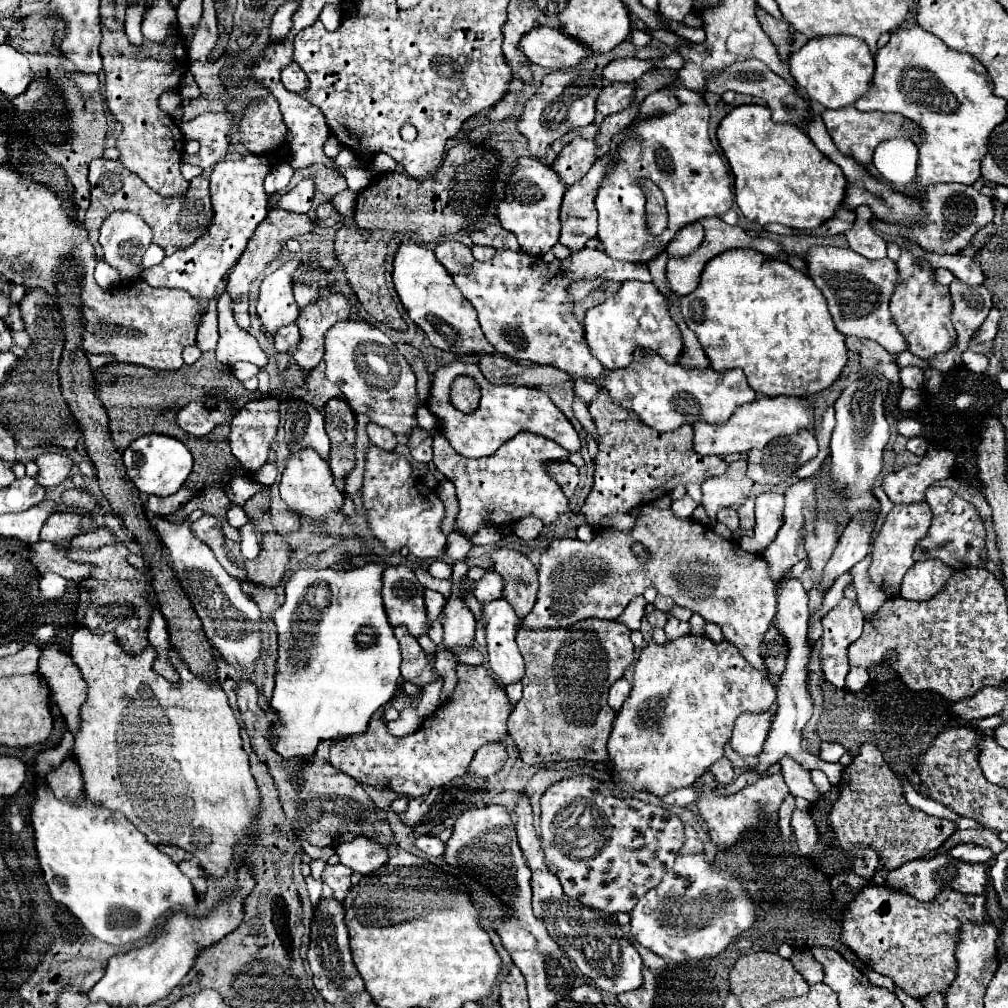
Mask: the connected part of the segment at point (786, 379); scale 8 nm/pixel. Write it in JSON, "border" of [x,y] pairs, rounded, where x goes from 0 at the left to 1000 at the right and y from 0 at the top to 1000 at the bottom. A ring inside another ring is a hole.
{"border":[[[731,246],[701,260],[688,292],[676,296],[676,310],[682,323],[691,331],[707,367],[735,365],[743,383],[757,393],[807,393],[822,385],[840,361],[836,331],[830,331],[820,300],[803,274],[785,266],[779,258]]]}

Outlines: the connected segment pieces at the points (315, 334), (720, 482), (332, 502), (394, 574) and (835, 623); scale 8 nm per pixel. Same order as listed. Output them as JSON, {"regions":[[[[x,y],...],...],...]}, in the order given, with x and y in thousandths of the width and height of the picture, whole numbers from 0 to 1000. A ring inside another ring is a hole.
{"regions":[[[[318,290],[314,298],[299,306],[299,339],[291,347],[291,357],[301,367],[313,365],[320,357],[320,333],[326,323],[346,315],[348,300],[344,294]]],[[[731,456],[723,460],[721,468],[709,474],[701,474],[695,480],[697,486],[697,502],[703,506],[703,522],[709,522],[709,510],[715,504],[731,504],[739,494],[745,492],[747,476],[741,472],[741,456]]],[[[303,444],[293,450],[287,450],[279,478],[277,478],[277,488],[279,488],[279,494],[285,498],[287,506],[295,510],[303,510],[305,514],[320,520],[322,524],[326,524],[330,530],[338,532],[340,536],[346,534],[350,522],[344,520],[344,512],[336,508],[340,500],[340,488],[336,488],[336,484],[332,482],[326,460],[311,444]]],[[[384,562],[380,565],[380,599],[386,619],[402,621],[412,633],[424,627],[424,605],[420,581],[406,562]]],[[[836,593],[826,605],[816,611],[814,631],[814,661],[818,675],[828,683],[838,683],[838,671],[844,665],[840,655],[840,643],[856,627],[856,607],[846,597]]]]}

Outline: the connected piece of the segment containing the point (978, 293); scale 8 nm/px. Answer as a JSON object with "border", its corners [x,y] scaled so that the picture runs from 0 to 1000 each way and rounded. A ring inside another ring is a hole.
{"border":[[[945,278],[941,282],[941,290],[945,298],[943,319],[951,333],[951,343],[959,345],[963,333],[985,306],[983,292],[977,284],[959,284],[951,278]]]}

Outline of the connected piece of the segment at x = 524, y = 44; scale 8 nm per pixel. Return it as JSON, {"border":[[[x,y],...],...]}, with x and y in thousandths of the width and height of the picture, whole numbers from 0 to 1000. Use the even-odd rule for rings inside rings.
{"border":[[[533,26],[519,34],[515,50],[527,63],[535,63],[539,67],[570,67],[584,56],[584,50],[580,50],[572,40],[543,26]]]}

